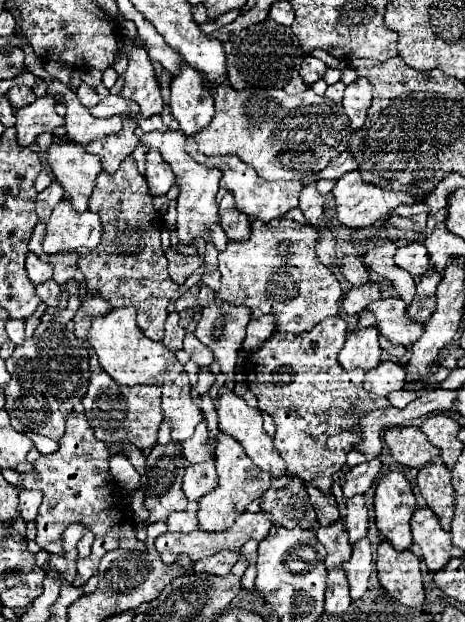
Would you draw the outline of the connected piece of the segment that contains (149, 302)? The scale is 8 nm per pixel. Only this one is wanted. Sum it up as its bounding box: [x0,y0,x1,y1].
[77,155,179,339]

